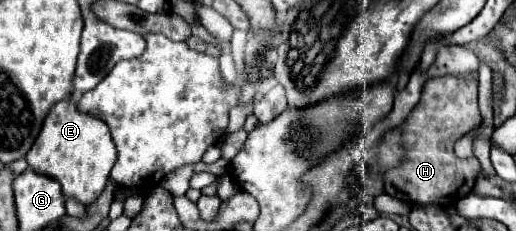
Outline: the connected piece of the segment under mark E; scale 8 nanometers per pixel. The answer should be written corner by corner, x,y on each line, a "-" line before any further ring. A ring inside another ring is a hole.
72,97
50,107
36,143
26,155
26,161
36,173
60,181
62,193
66,197
76,197
80,203
88,205
94,203
106,187
110,169
116,163
116,147
112,143
108,125
94,115
82,113
76,107
76,99

